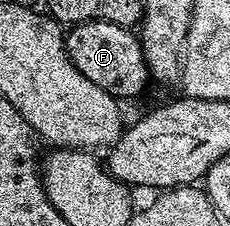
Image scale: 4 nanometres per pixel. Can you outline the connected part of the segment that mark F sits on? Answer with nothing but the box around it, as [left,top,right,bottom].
[64,22,150,100]

